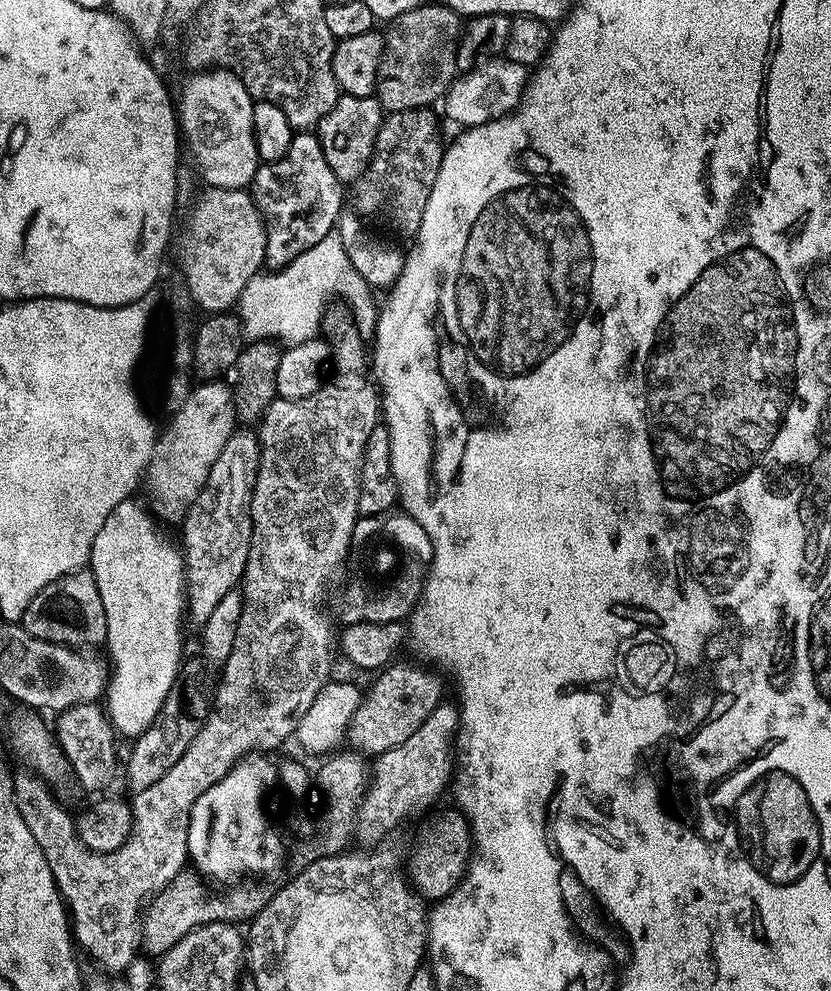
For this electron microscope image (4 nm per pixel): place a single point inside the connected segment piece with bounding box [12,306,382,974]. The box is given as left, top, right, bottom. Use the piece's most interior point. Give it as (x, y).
(305, 501)

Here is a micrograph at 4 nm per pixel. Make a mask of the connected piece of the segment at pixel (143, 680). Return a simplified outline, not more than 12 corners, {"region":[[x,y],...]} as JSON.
{"region":[[147,507],[94,538],[121,737],[156,721],[184,660],[184,554]]}

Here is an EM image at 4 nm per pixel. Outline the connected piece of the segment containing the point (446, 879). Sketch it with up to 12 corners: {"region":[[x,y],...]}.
{"region":[[463,812],[438,813],[406,860],[428,902],[449,896],[472,858]]}

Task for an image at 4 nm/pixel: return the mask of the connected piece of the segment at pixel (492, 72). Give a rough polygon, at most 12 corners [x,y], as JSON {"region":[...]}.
{"region":[[493,58],[457,75],[444,112],[461,129],[513,112],[529,69]]}

